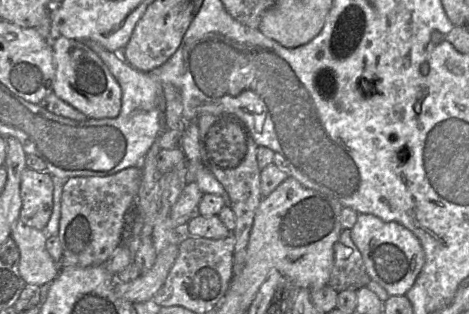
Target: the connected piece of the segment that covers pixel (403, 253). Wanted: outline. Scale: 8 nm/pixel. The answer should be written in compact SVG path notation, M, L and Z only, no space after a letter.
M370 214L358 215L351 229L351 238L361 253L371 280L381 285L390 296L406 295L425 264L425 254L419 239L401 224L385 222Z

